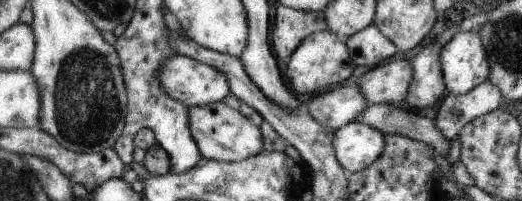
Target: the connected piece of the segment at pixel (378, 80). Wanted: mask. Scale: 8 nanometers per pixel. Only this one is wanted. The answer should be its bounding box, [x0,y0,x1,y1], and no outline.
[357,60,413,107]

